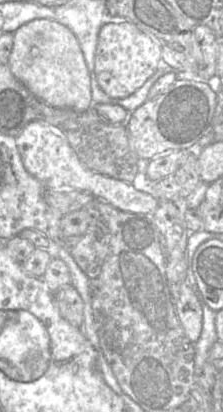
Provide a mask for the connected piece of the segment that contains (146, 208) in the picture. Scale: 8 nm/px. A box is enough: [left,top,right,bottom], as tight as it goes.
[16,120,159,215]

